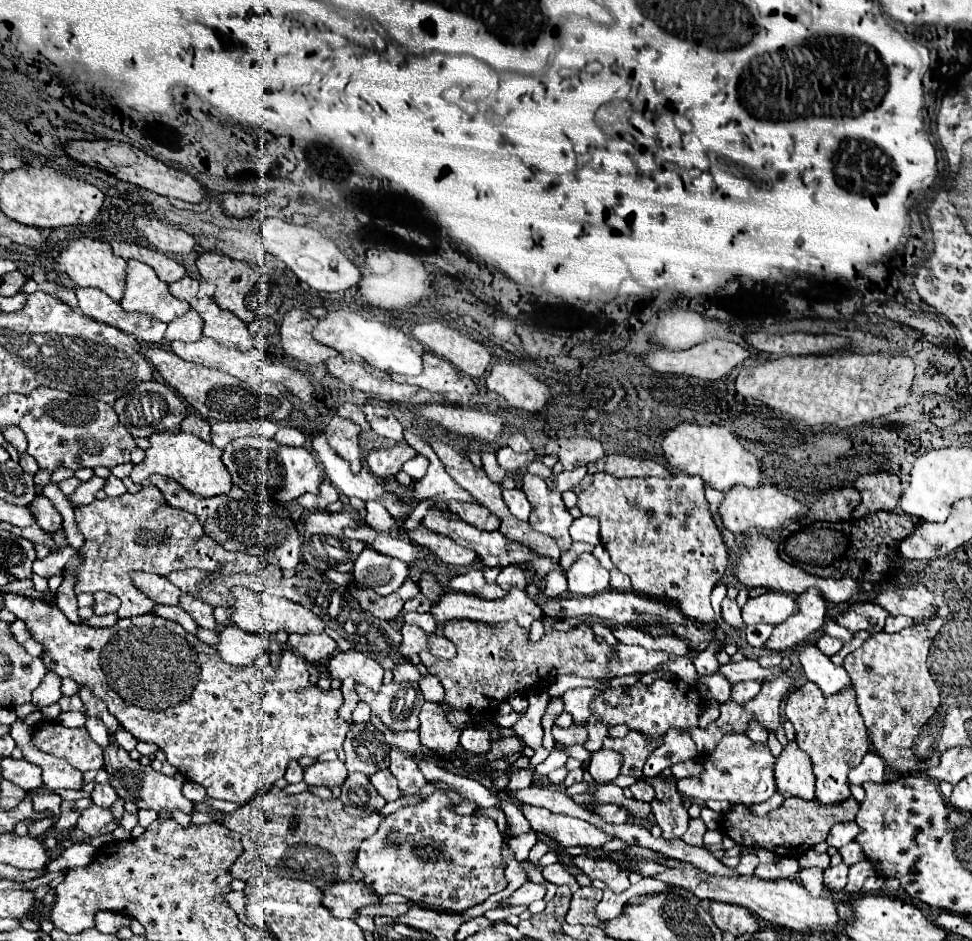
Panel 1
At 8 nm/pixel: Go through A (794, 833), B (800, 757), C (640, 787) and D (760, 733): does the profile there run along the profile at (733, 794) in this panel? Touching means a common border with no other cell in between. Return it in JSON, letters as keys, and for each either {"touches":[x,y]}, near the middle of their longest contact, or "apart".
{"A":{"touches":[740,804]},"B":{"touches":[774,776]},"C":"apart","D":{"touches":[755,741]}}

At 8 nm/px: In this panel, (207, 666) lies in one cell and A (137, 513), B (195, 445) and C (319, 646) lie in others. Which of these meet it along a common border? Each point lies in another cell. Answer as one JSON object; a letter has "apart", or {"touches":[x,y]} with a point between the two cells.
{"A":{"touches":[136,616]},"B":"apart","C":{"touches":[297,653]}}

